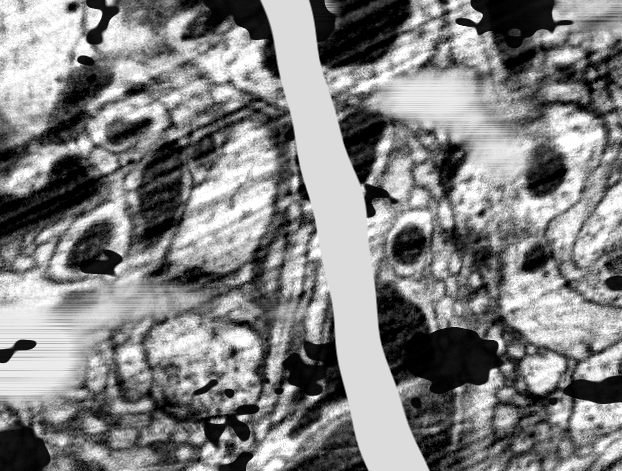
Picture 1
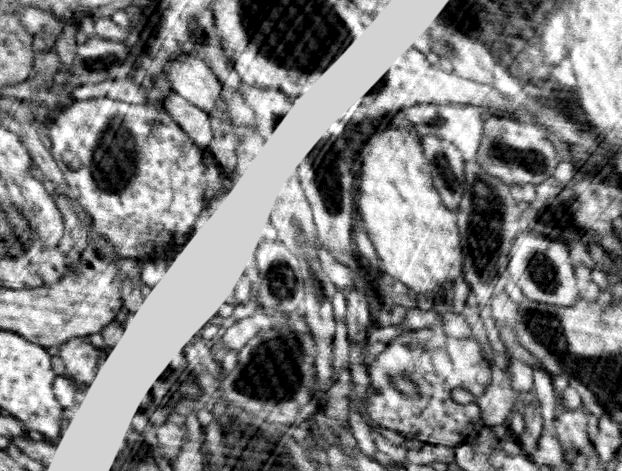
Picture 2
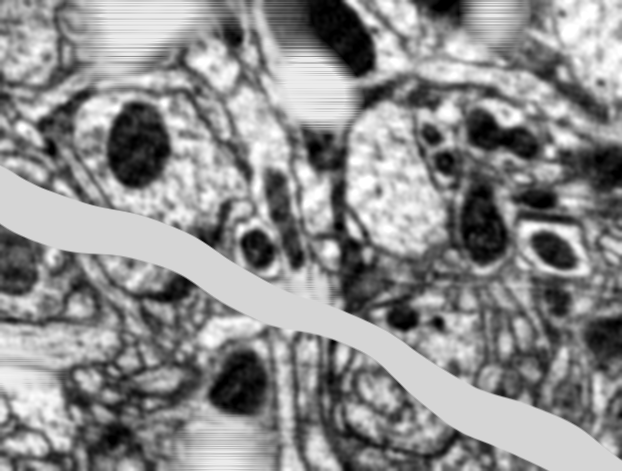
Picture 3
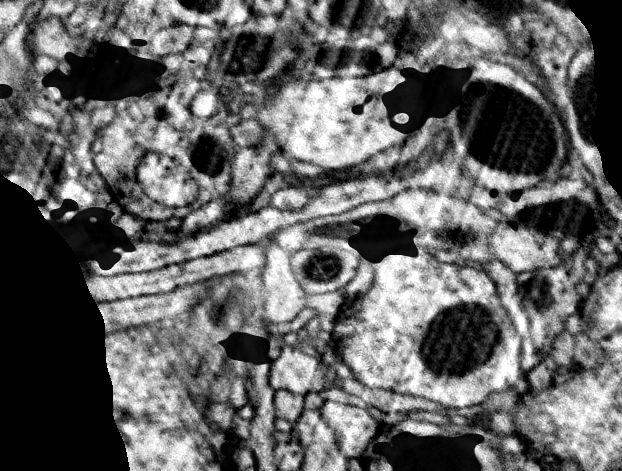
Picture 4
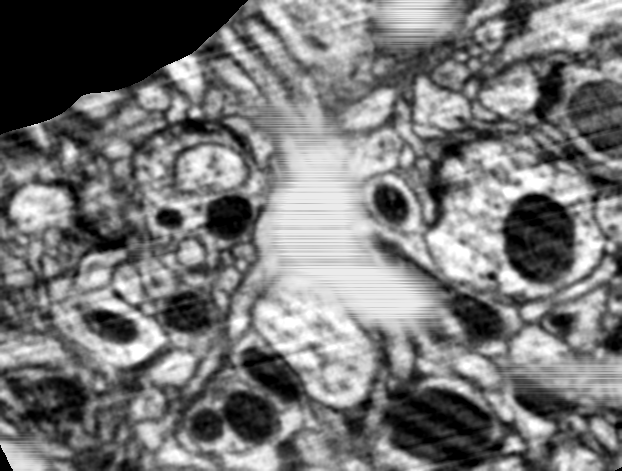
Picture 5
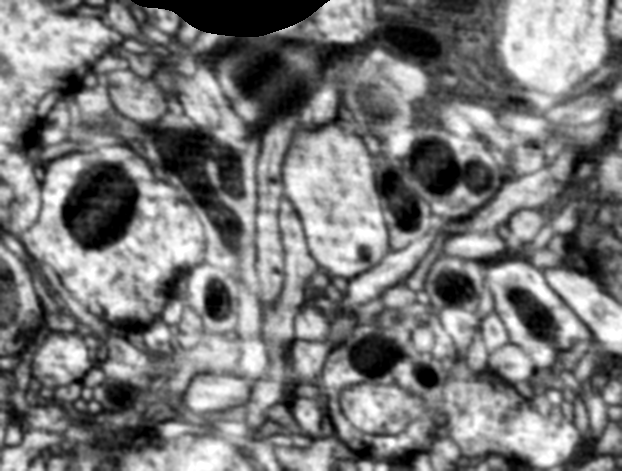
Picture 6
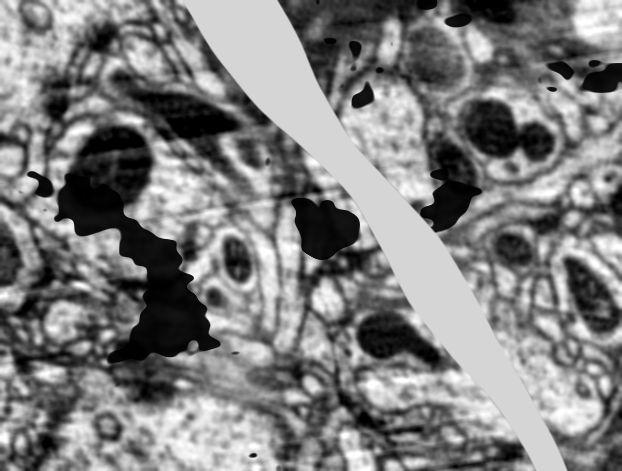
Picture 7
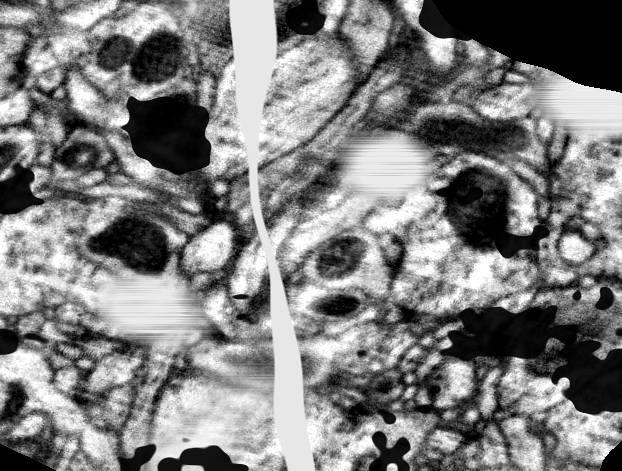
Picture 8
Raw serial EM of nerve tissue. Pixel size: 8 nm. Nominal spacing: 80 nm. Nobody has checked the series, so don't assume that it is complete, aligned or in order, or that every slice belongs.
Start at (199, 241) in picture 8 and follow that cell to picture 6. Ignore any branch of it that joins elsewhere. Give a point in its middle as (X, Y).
(310, 326)

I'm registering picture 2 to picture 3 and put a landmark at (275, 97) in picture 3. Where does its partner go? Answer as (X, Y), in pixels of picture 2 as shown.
(251, 99)

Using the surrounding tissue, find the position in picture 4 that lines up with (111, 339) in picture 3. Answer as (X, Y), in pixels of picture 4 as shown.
(315, 412)

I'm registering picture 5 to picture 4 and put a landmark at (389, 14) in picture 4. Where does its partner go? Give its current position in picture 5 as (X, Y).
(276, 439)

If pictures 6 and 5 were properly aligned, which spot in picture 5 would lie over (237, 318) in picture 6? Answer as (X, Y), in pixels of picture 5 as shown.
(368, 196)

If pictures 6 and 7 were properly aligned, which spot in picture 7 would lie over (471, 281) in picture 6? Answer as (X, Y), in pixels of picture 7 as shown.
(524, 243)

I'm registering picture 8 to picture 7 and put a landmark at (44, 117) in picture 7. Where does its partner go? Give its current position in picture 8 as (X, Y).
(562, 200)

